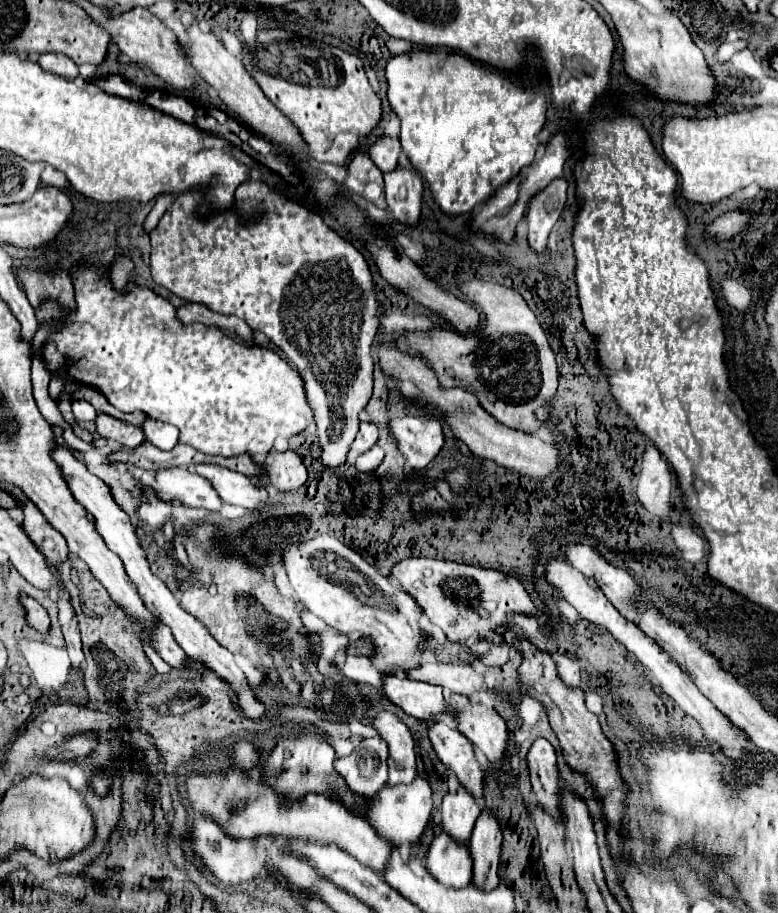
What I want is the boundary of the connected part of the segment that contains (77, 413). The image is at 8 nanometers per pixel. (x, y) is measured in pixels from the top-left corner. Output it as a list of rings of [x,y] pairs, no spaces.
[[[73,400],[73,416],[77,422],[91,422],[97,418],[97,410],[85,400]]]

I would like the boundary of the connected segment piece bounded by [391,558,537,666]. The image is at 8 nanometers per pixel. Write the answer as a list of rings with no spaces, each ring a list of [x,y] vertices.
[[[409,558],[409,560],[399,562],[393,568],[391,576],[403,586],[405,592],[409,592],[417,600],[417,604],[425,610],[425,616],[431,620],[431,624],[439,626],[445,632],[445,636],[449,640],[453,640],[453,642],[445,640],[443,646],[431,646],[429,638],[419,642],[421,650],[433,648],[435,658],[439,662],[451,662],[451,664],[461,662],[459,652],[463,650],[463,644],[459,644],[457,640],[465,642],[473,632],[479,632],[481,636],[493,636],[493,628],[499,626],[495,632],[505,634],[503,638],[509,640],[509,644],[505,640],[499,644],[495,644],[493,640],[479,640],[471,648],[473,648],[473,652],[481,652],[481,656],[485,656],[485,660],[481,660],[481,662],[487,666],[505,664],[509,660],[509,650],[511,650],[511,644],[515,640],[515,632],[507,624],[507,618],[513,612],[533,616],[537,610],[533,600],[525,592],[523,584],[515,576],[507,576],[507,574],[497,572],[497,570],[465,566],[465,564],[457,564],[457,562],[447,562],[447,560]]]

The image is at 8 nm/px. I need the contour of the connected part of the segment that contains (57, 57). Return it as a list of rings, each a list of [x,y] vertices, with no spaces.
[[[43,54],[39,58],[41,68],[45,68],[51,74],[57,76],[67,76],[67,78],[77,78],[79,76],[79,66],[65,54]]]

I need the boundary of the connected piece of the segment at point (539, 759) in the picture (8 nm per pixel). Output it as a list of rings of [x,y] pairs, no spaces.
[[[537,738],[527,752],[527,766],[537,802],[553,816],[553,788],[559,784],[555,748],[545,738]]]

